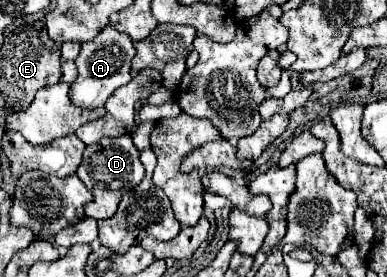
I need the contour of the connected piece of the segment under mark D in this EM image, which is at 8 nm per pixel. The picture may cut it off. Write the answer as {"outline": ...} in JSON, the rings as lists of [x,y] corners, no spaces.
{"outline":[[[124,134],[118,138],[102,138],[98,144],[86,146],[82,164],[78,166],[76,174],[80,176],[80,180],[88,186],[88,190],[94,196],[94,200],[84,210],[86,216],[96,218],[96,220],[104,220],[116,212],[118,202],[124,196],[124,192],[132,190],[134,186],[138,186],[142,182],[144,166],[138,158],[138,150],[132,144],[132,136]]]}

